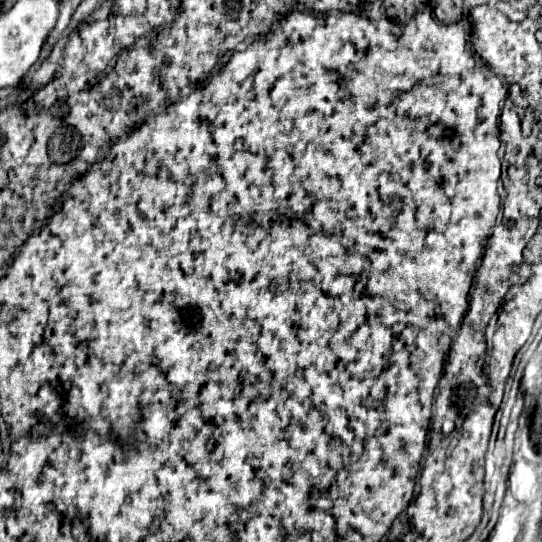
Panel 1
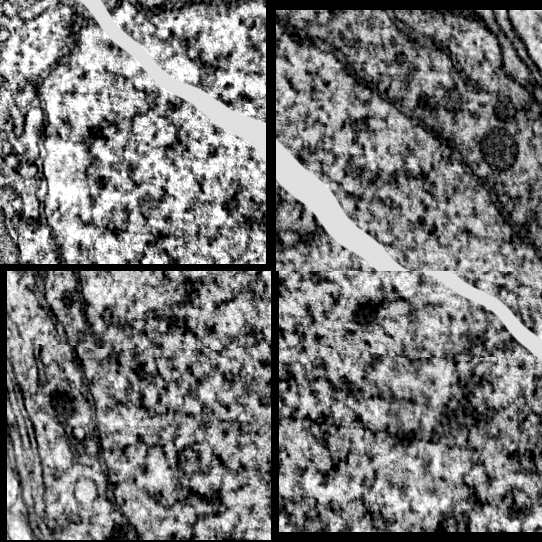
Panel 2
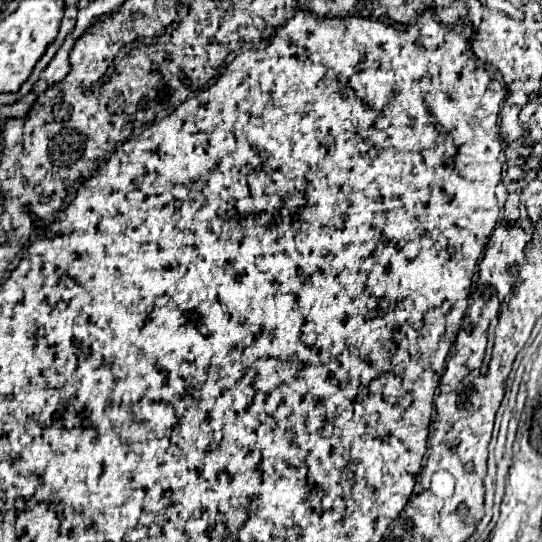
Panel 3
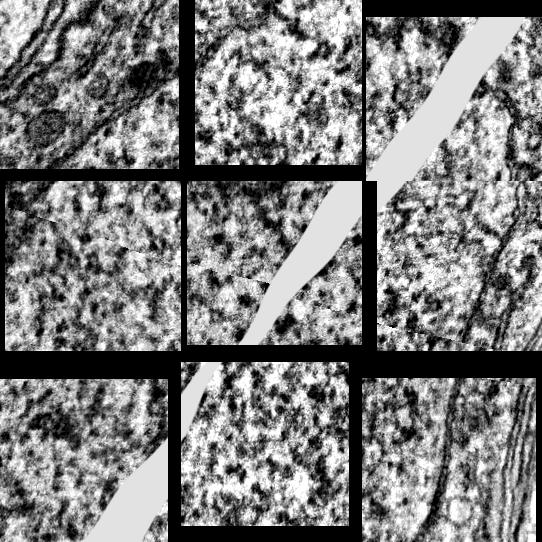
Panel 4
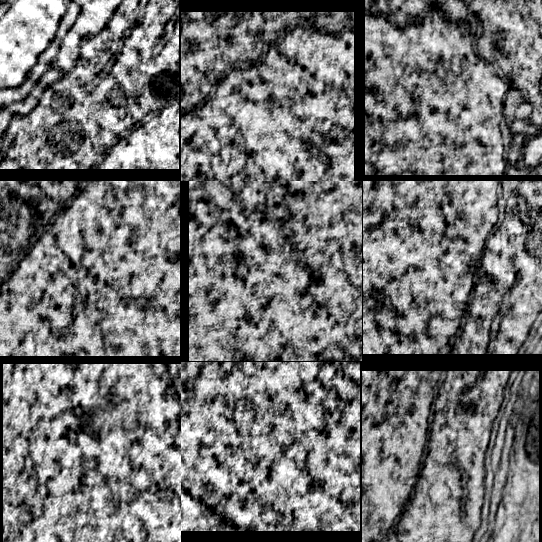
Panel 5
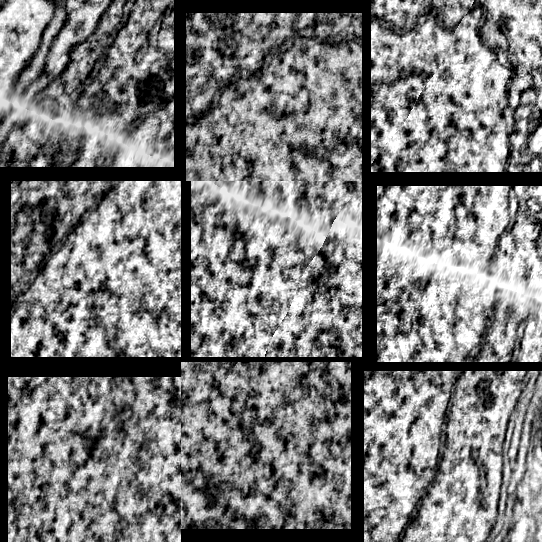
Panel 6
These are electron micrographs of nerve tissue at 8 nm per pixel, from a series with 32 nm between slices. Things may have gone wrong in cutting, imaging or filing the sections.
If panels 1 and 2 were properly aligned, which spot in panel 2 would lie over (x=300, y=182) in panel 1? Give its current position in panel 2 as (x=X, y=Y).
(x=240, y=185)

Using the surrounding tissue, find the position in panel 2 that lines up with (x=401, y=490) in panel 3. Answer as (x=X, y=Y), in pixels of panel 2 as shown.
(x=126, y=496)

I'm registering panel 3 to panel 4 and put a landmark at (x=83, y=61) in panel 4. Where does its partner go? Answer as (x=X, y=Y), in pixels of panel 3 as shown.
(x=100, y=78)

